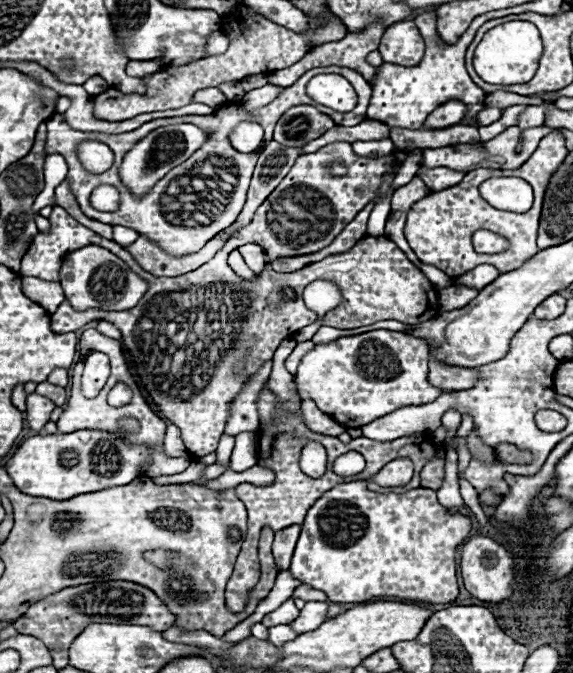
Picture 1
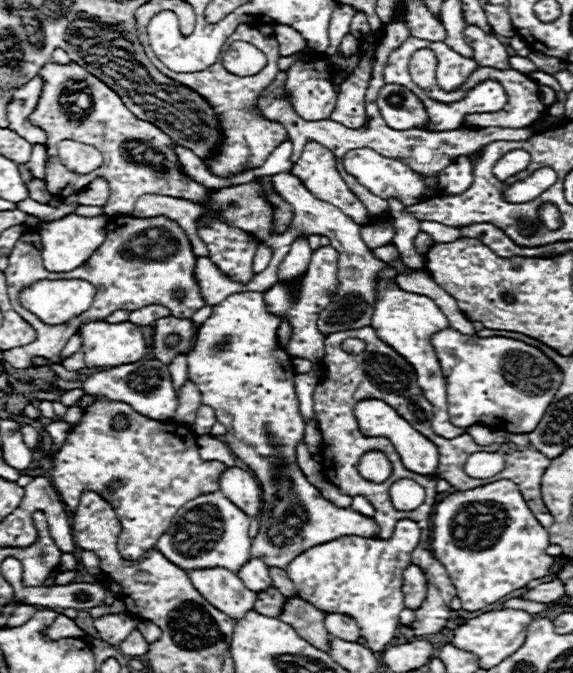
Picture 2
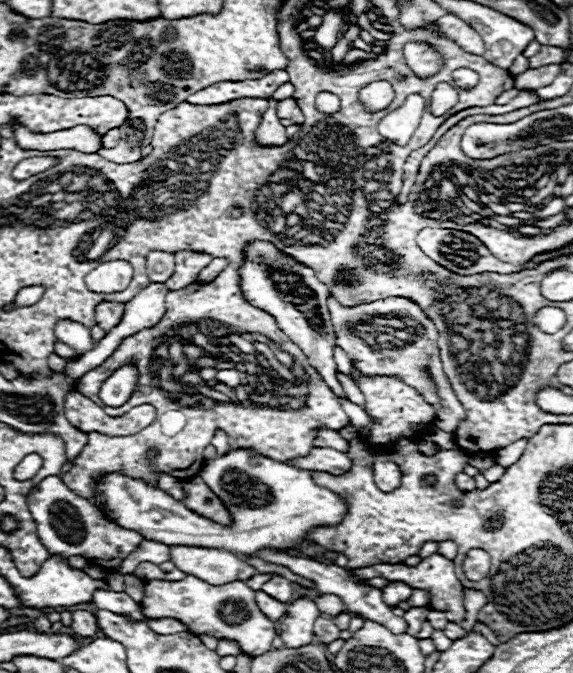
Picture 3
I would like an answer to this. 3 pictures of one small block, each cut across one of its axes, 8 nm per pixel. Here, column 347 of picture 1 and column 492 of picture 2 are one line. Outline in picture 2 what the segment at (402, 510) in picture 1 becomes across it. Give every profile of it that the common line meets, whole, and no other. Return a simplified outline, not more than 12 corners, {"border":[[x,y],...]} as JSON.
{"border":[[512,480],[436,504],[432,554],[462,608],[548,576]]}

